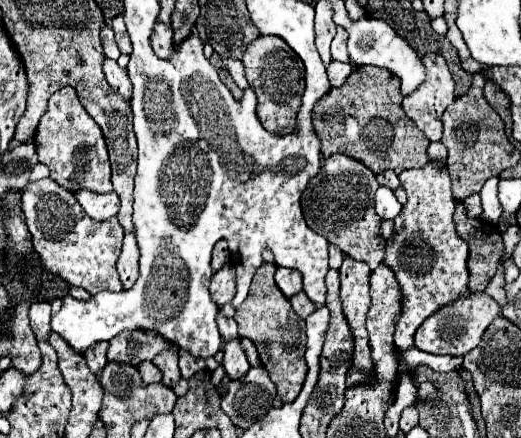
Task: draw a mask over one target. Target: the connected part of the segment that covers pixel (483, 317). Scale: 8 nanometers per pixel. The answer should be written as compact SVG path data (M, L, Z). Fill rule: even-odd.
M487 293L461 295L453 303L443 305L421 323L421 327L415 331L415 347L433 355L465 355L479 345L485 329L497 315L501 315L501 307L491 297L487 297Z

